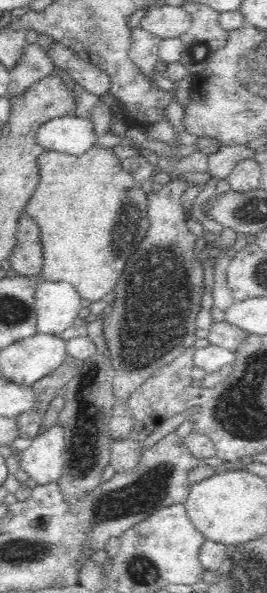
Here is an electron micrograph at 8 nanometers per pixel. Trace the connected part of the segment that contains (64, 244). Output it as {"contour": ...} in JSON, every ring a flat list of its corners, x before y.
{"contour":[[96,144,76,156,69,152,45,150,37,158,37,165,39,185,24,211,40,229,43,254,40,275,44,281,71,284,83,301,93,303,103,299,104,295,113,291,125,263,149,229,148,194,123,169,119,156,111,148,99,148]]}

